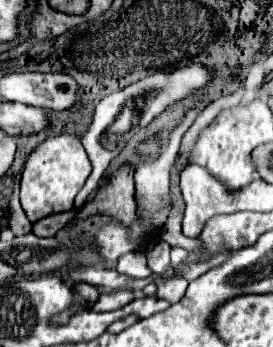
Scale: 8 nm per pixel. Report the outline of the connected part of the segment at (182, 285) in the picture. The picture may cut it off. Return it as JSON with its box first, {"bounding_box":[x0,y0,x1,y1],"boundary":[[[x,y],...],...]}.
{"bounding_box":[156,276,188,304],"boundary":[[[174,276],[174,278],[166,280],[166,282],[158,288],[156,296],[158,296],[158,298],[164,298],[164,300],[168,300],[168,302],[174,304],[174,302],[178,302],[178,300],[184,296],[186,286],[188,286],[188,282],[186,282],[182,276]]]}

